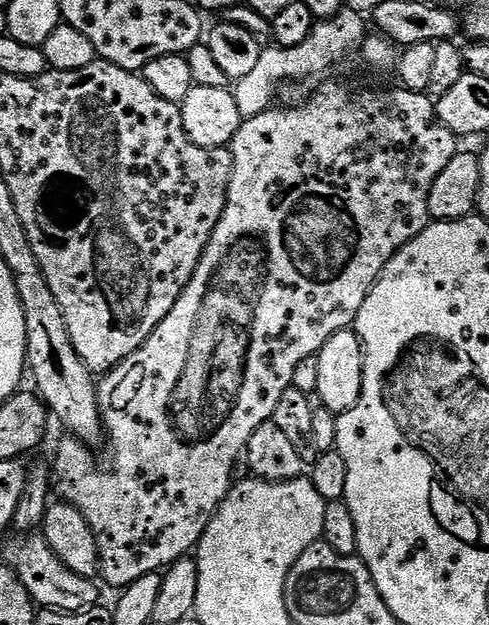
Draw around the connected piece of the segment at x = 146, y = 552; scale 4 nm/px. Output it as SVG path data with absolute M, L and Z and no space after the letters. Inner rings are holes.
M326 83L303 107L282 107L271 109L260 113L251 119L244 119L240 125L240 129L234 135L232 150L234 153L234 168L232 169L232 177L230 178L230 188L228 189L228 197L224 205L224 213L220 217L220 221L216 225L216 229L212 233L212 237L208 241L208 245L204 249L204 253L200 257L200 265L196 265L196 273L192 273L192 281L188 281L188 285L184 289L184 293L180 293L180 301L176 301L176 305L172 305L172 313L168 313L168 317L164 317L164 321L160 321L160 325L156 325L156 329L148 337L148 341L144 341L144 345L138 349L136 353L132 353L122 363L116 364L111 371L105 372L97 380L98 385L98 404L100 405L100 413L102 414L102 425L104 428L105 438L110 443L110 467L114 471L98 471L98 467L94 464L95 452L86 444L73 437L65 437L58 443L58 452L54 455L54 467L52 463L52 487L56 492L57 498L64 503L73 503L79 513L84 517L84 521L88 521L88 525L92 529L92 533L96 537L96 545L98 546L98 569L101 578L106 578L106 583L110 587L118 587L117 589L125 589L132 585L132 581L140 581L140 577L152 575L161 572L163 569L173 566L178 559L189 556L191 552L197 548L198 543L202 540L202 535L208 529L210 517L217 511L218 507L224 501L224 497L230 491L232 484L235 482L234 466L240 463L243 458L248 441L252 437L252 433L256 433L256 429L260 429L260 425L271 422L274 417L274 410L280 397L284 393L284 389L288 389L295 382L294 374L298 371L298 366L305 359L313 360L320 348L326 344L328 337L332 337L336 333L353 328L356 317L360 313L360 305L364 305L364 301L368 297L368 293L376 285L376 281L382 275L382 270L388 265L388 261L396 252L403 247L408 241L412 241L418 234L424 230L431 222L428 213L428 193L432 193L432 181L436 181L436 177L440 177L440 172L446 166L448 161L452 161L452 157L457 155L460 150L459 136L453 131L448 130L438 119L436 103L429 94L420 91L407 91L401 85L394 85L391 91L365 91L362 87L349 87L346 83Z

